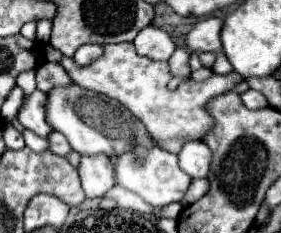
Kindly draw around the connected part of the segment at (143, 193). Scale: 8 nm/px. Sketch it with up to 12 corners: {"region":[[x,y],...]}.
{"region":[[128,150],[116,184],[152,206],[180,202],[192,178],[178,156]]}

